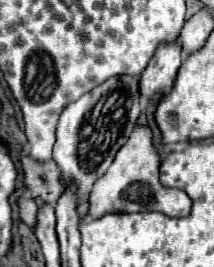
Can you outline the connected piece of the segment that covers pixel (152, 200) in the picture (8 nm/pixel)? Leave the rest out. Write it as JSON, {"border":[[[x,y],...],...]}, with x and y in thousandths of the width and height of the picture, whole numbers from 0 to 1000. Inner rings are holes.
{"border":[[[636,468],[589,543],[542,573],[533,610],[514,618],[505,648],[449,678],[430,730],[421,730],[421,813],[477,813],[486,798],[533,783],[533,753],[589,753],[589,790],[682,790],[701,768],[720,790],[748,790],[794,813],[869,813],[888,798],[897,753],[888,738],[804,700],[766,700],[748,685],[748,581],[710,536],[710,491],[682,468]]]}

